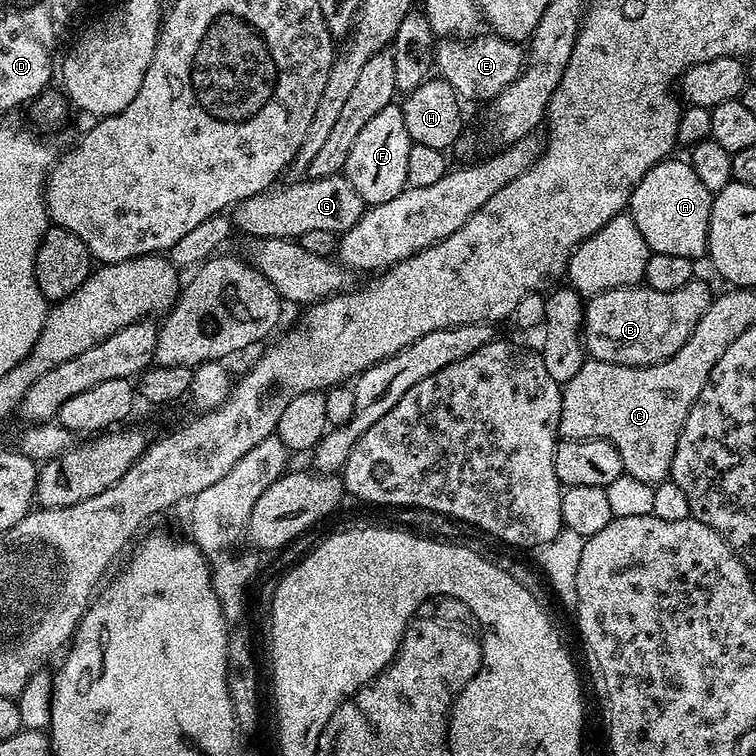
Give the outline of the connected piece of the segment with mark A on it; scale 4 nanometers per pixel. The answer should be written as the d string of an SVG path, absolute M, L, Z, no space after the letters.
M676 159L660 160L645 174L642 182L638 182L632 191L630 215L652 252L678 254L678 258L690 258L696 262L708 251L714 193L702 186L687 159Z

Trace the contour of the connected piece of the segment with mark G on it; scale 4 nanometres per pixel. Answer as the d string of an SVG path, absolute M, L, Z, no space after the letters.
M327 176L326 178L301 178L286 184L286 188L259 192L242 202L233 204L230 219L237 233L245 232L245 237L261 240L262 238L282 238L296 240L310 230L330 230L343 234L350 230L362 218L365 210L364 199L354 190L347 176Z

